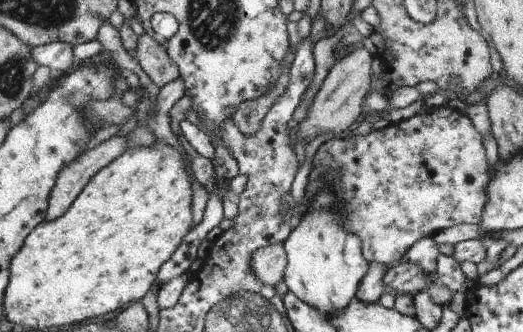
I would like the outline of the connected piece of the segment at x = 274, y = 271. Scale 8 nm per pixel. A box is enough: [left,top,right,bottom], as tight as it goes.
[249,243,286,287]

